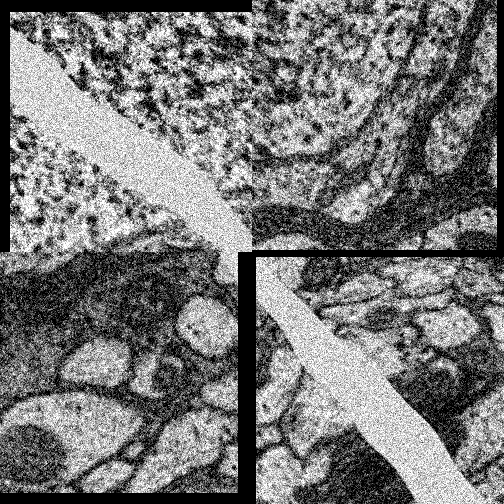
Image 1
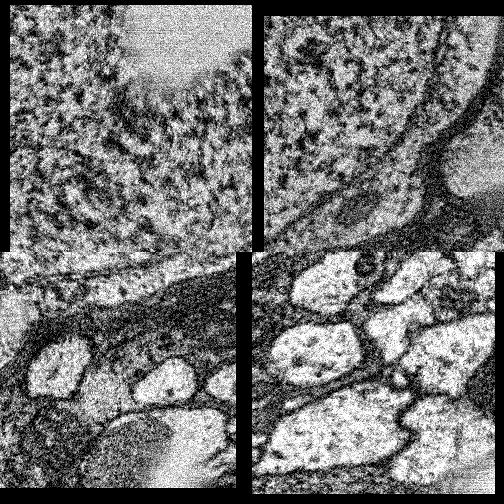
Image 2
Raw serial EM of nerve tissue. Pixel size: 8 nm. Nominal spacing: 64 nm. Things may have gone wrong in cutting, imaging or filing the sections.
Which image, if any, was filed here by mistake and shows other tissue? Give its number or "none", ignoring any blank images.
none

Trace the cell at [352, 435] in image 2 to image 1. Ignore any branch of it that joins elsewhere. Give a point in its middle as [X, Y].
[191, 441]

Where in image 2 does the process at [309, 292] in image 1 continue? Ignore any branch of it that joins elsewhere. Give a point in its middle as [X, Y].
[418, 269]

